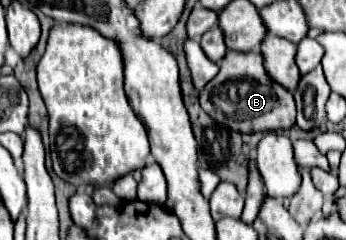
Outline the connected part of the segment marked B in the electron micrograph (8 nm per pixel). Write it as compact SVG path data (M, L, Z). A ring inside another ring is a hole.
M228 52L220 62L220 72L200 90L200 106L212 120L232 128L234 132L264 132L264 130L288 130L296 122L294 98L288 90L268 78L262 66L262 54L252 52Z

